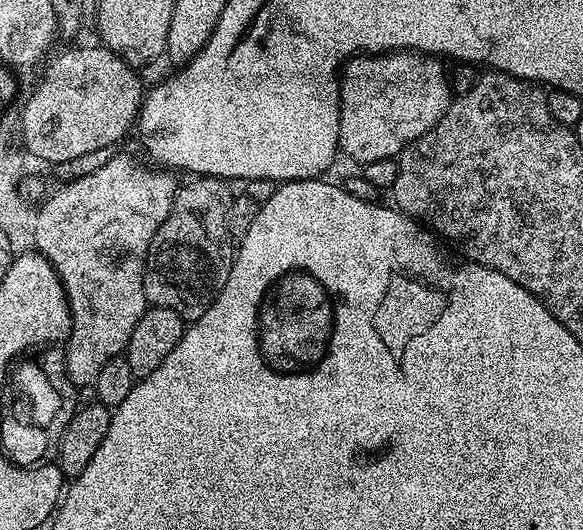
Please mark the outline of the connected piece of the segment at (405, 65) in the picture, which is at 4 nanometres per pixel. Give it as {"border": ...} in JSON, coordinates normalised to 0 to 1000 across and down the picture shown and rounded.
{"border":[[[712,98],[633,102],[630,106],[612,106],[597,111],[593,123],[588,126],[587,145],[583,147],[583,283],[588,296],[592,291],[593,296],[605,298],[612,309],[679,298],[705,268],[717,266],[731,249],[738,249],[738,242],[744,242],[744,234],[751,234],[751,226],[758,226],[758,219],[779,191],[772,140],[767,130],[762,134],[760,123],[763,125],[763,119],[753,108],[738,102],[715,102]]]}

